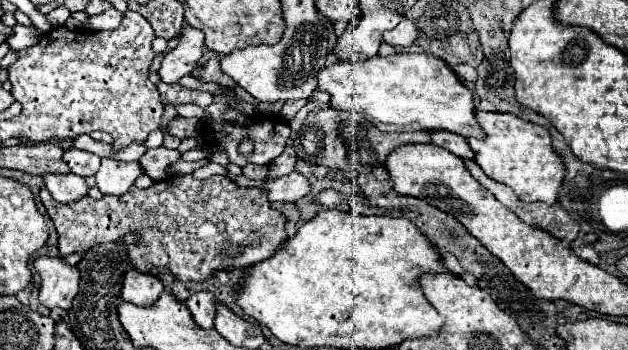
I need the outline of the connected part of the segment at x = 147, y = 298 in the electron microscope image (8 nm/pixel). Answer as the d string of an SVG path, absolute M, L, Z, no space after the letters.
M128 270L124 276L122 298L130 304L148 308L158 300L158 296L162 296L162 292L164 292L164 284L158 276L142 274L138 270Z

